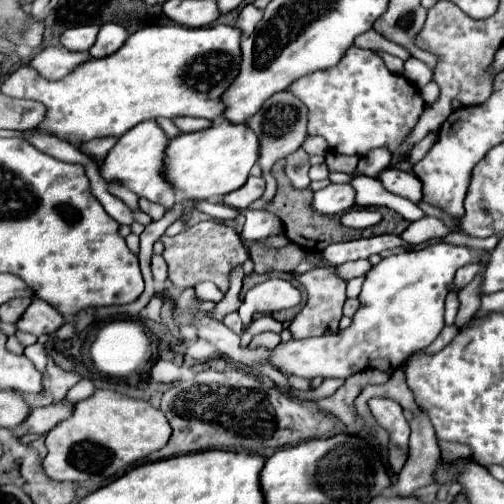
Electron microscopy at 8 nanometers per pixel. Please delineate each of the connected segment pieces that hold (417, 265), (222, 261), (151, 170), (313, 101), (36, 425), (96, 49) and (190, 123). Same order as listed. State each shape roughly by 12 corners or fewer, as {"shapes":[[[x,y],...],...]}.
{"shapes":[[[439,242],[365,274],[347,330],[239,348],[197,310],[231,360],[303,378],[393,372],[443,330],[449,284],[485,250]],[[199,222],[165,238],[169,280],[227,292],[249,256],[231,226]],[[139,122],[109,150],[99,174],[133,194],[175,206],[161,176],[169,138]],[[375,52],[287,90],[333,152],[395,152],[425,106]],[[63,402],[35,408],[15,436],[47,434],[71,414]],[[103,24],[89,54],[93,58],[117,52],[127,40],[123,26]],[[175,118],[181,132],[199,132],[213,126],[203,118]]]}

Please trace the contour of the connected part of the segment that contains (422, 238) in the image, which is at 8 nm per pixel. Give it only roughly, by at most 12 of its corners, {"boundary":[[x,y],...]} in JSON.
{"boundary":[[425,216],[401,234],[407,244],[447,236],[441,220]]}

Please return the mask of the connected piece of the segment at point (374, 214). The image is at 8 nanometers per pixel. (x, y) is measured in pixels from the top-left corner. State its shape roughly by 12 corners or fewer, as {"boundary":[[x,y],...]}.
{"boundary":[[353,208],[341,216],[347,228],[369,228],[381,222],[379,210]]}

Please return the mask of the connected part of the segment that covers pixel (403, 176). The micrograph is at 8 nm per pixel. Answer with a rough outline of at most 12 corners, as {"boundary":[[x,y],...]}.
{"boundary":[[385,168],[377,180],[393,194],[421,200],[421,182],[409,172]]}

